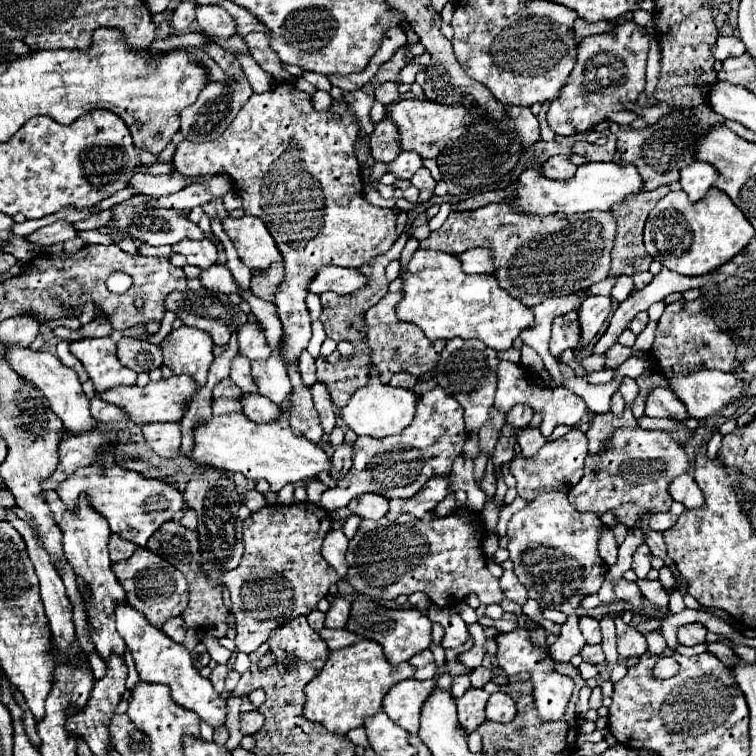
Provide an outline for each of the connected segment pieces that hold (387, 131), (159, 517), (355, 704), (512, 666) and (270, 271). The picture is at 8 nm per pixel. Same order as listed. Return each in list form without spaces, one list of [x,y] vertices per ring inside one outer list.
[[[390,119],[380,121],[380,125],[376,125],[372,137],[370,137],[370,147],[372,147],[372,155],[376,161],[384,161],[390,163],[398,157],[400,149],[400,135],[398,135],[398,127],[392,125]]]
[[[80,467],[66,481],[62,481],[60,487],[56,487],[56,493],[70,511],[78,509],[78,497],[84,495],[88,499],[88,505],[108,521],[112,533],[118,533],[122,539],[128,539],[140,547],[146,545],[150,535],[162,523],[172,521],[172,515],[184,509],[182,493],[174,485],[168,485],[158,479],[146,479],[140,473],[126,471],[122,467]]]
[[[360,639],[350,647],[328,653],[324,667],[304,689],[304,715],[310,721],[324,725],[330,733],[346,735],[350,729],[360,727],[366,717],[382,709],[382,699],[392,685],[410,677],[414,677],[410,663],[390,665],[376,641]]]
[[[516,627],[510,633],[500,633],[496,637],[496,645],[498,645],[498,653],[496,653],[498,667],[503,669],[508,676],[513,676],[517,673],[530,673],[530,679],[534,683],[534,699],[536,699],[538,715],[544,721],[560,719],[564,715],[566,707],[568,707],[568,701],[570,701],[570,695],[572,695],[572,689],[574,689],[572,679],[554,671],[554,660],[550,659],[548,653],[540,651],[530,641],[528,629],[524,629],[524,627]]]
[[[278,261],[276,265],[270,265],[268,269],[264,269],[262,273],[252,273],[250,291],[264,301],[272,301],[278,289],[278,283],[282,279],[284,279],[284,265]]]

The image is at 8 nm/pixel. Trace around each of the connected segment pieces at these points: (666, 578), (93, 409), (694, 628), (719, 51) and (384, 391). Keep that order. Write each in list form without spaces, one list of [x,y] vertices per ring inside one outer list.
[[[662,567],[662,569],[660,569],[658,581],[662,583],[662,587],[664,587],[666,593],[672,593],[672,591],[676,589],[676,579],[674,579],[674,575],[672,575],[672,571],[670,571],[668,567]]]
[[[100,397],[90,399],[90,413],[92,413],[92,417],[94,417],[96,421],[104,421],[104,423],[126,419],[126,415],[120,411],[120,407],[110,405],[110,403],[102,401]]]
[[[690,623],[682,625],[678,629],[678,641],[680,645],[698,645],[706,641],[706,627],[700,623]]]
[[[718,37],[712,49],[712,57],[716,61],[726,61],[728,57],[740,57],[744,51],[744,43],[738,37]]]
[[[372,377],[370,383],[358,389],[352,395],[352,399],[340,409],[340,417],[344,425],[350,427],[356,435],[368,435],[368,437],[388,437],[388,435],[402,433],[402,429],[412,423],[414,413],[416,413],[414,391],[382,385],[378,377]]]

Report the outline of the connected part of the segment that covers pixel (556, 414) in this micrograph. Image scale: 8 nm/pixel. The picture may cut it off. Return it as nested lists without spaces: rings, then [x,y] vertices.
[[[500,361],[498,365],[498,391],[496,391],[496,407],[502,411],[502,413],[508,413],[514,405],[518,403],[524,403],[524,405],[530,405],[536,413],[540,411],[544,415],[542,423],[540,423],[540,431],[544,437],[550,437],[554,427],[556,425],[570,425],[570,427],[576,427],[586,411],[586,405],[582,401],[582,397],[574,395],[570,389],[566,387],[558,387],[554,391],[546,389],[544,385],[540,387],[538,383],[534,383],[534,379],[526,381],[528,375],[520,369],[520,365],[516,363],[510,363],[510,361]]]

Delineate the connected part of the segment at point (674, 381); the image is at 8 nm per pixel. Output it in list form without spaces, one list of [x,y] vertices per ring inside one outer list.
[[[702,369],[702,371],[694,371],[688,375],[676,375],[668,379],[670,391],[676,391],[676,397],[686,405],[686,411],[690,417],[694,419],[704,419],[708,415],[718,413],[720,409],[724,409],[730,401],[736,401],[742,397],[742,393],[746,391],[746,383],[740,381],[734,373],[724,373],[724,371],[712,371],[712,369]]]

